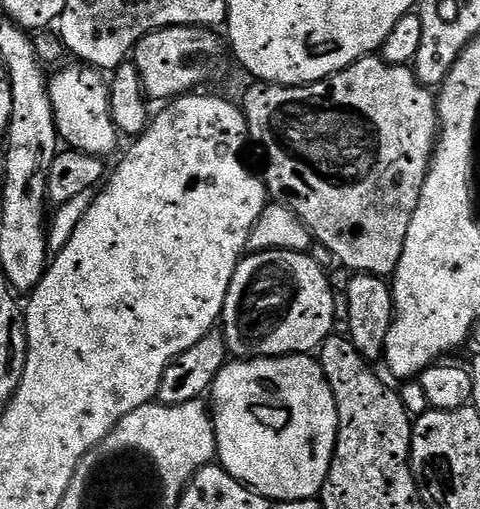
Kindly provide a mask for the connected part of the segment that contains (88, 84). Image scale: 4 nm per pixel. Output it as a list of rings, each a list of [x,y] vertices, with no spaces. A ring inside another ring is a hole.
[[[84,64],[65,66],[48,79],[49,99],[55,116],[58,139],[81,154],[106,156],[117,146],[119,131],[109,110],[110,83],[102,71]]]

